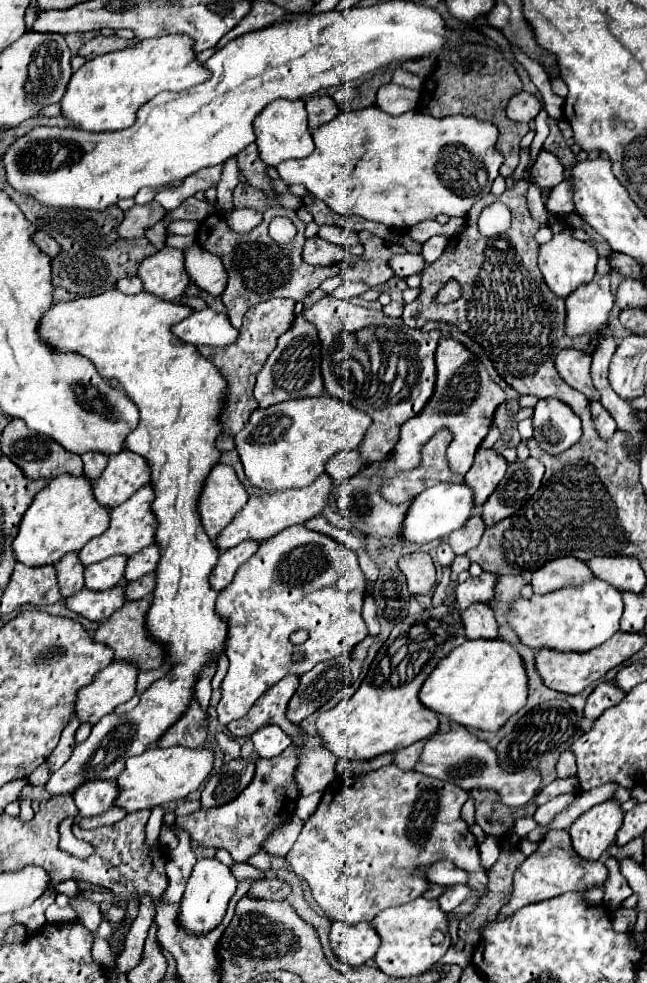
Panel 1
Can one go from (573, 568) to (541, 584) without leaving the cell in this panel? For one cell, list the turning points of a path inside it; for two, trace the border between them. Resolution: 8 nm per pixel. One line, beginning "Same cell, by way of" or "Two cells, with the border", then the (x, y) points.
Same cell, by way of (557, 580)

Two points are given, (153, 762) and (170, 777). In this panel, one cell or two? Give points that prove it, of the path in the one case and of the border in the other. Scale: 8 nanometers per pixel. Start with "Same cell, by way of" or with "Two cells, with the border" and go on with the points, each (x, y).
Same cell, by way of (163, 767)

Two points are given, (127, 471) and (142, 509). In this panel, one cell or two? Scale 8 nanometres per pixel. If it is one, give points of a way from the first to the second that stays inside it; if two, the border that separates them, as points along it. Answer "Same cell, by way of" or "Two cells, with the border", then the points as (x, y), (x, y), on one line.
Two cells, with the border (111, 510), (127, 501), (140, 487), (150, 482)

